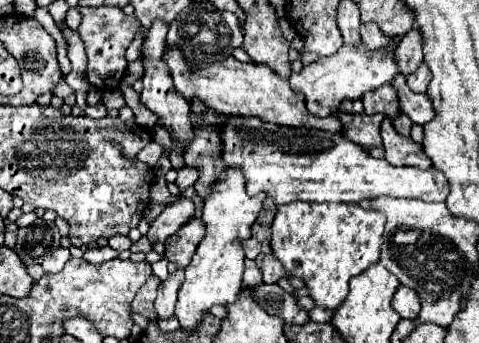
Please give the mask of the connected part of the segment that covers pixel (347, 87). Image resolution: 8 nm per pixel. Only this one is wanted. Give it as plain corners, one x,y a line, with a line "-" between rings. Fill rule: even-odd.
359,43
355,47
343,45
335,55
305,65
301,73
291,73
291,89
305,95
309,113
313,113
315,117
327,117
335,109
339,109
339,103
343,99
359,99
369,89
377,89
389,83
397,73
395,51
371,51
365,43

